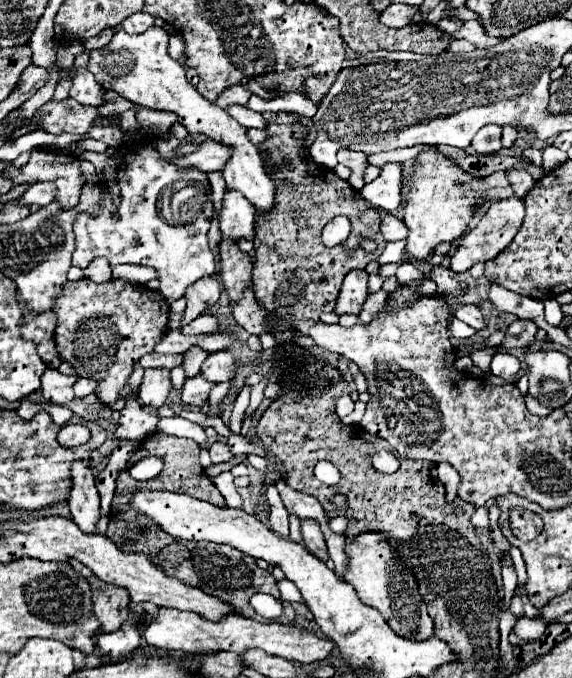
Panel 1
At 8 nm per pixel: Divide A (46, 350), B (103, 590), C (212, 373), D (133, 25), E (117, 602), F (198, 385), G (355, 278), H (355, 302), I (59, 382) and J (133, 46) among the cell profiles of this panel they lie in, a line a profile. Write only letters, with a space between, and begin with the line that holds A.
A
B E
C
D
F
G H
I
J

